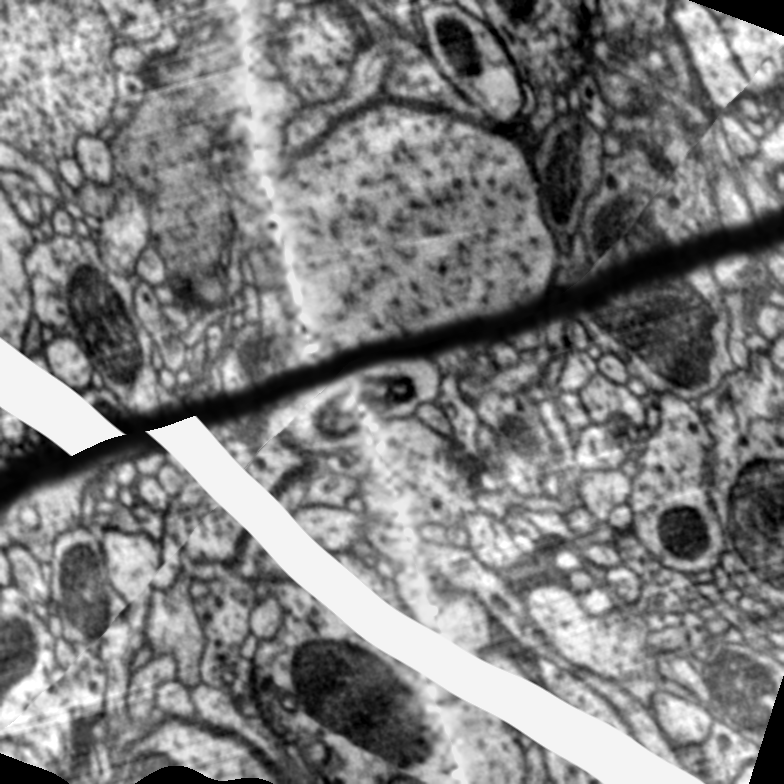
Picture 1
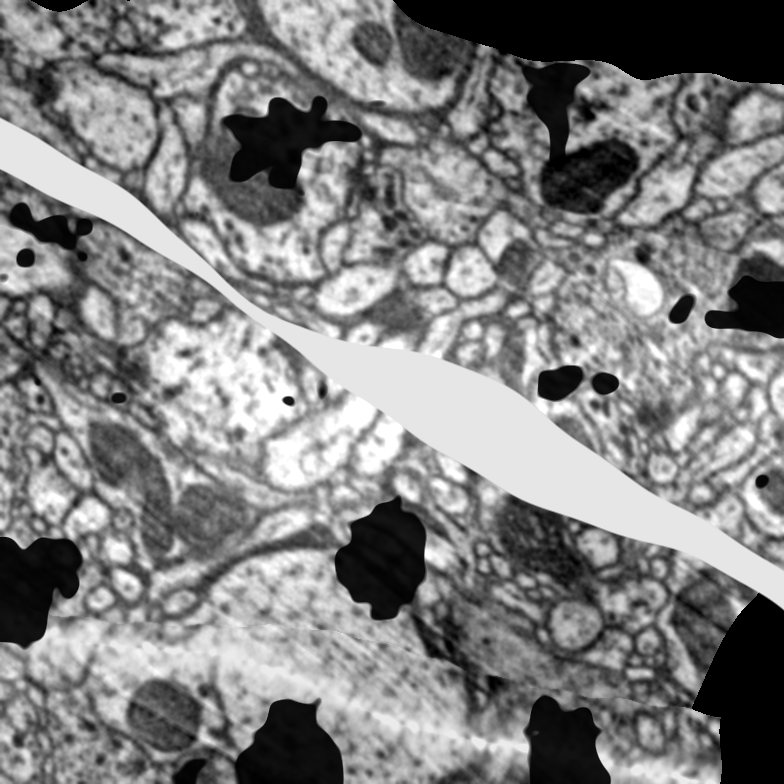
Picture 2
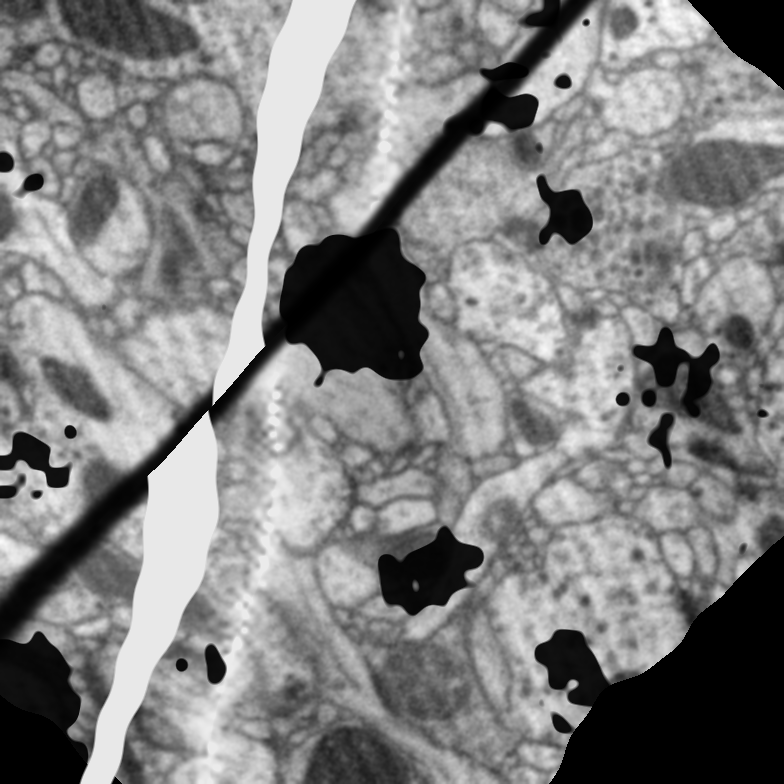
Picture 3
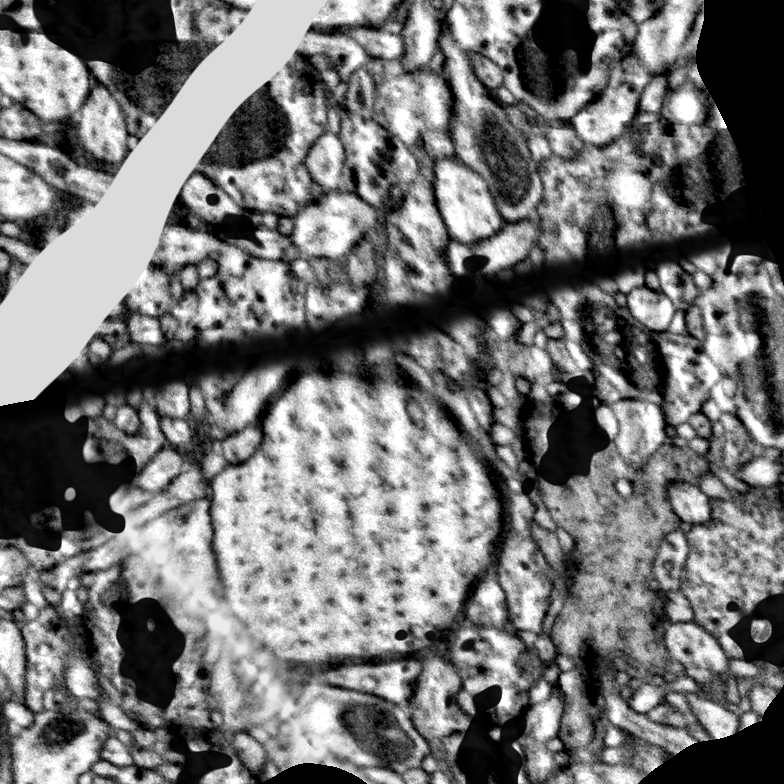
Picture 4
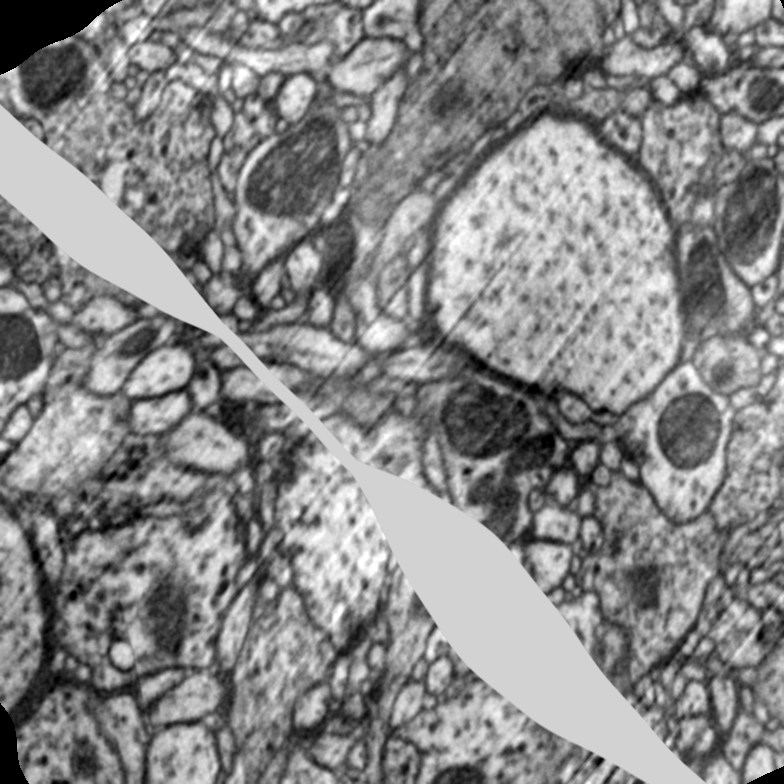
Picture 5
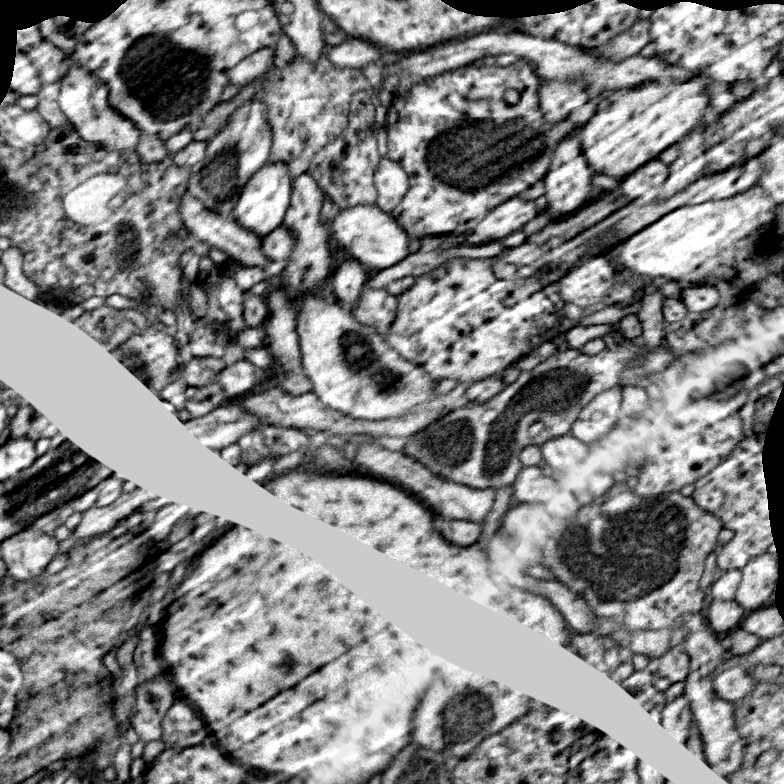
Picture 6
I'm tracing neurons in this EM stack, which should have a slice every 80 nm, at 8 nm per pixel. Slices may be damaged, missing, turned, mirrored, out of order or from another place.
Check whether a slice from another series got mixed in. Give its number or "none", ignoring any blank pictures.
3

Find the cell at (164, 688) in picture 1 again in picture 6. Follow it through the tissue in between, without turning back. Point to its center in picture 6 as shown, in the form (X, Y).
(352, 54)

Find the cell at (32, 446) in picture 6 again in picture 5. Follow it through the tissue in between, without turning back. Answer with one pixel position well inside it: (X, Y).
(298, 91)

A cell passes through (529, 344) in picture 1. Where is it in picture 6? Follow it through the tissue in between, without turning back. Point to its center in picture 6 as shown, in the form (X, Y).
(530, 485)

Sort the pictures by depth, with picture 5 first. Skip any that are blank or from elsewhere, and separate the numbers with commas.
5, 2, 6, 4, 1

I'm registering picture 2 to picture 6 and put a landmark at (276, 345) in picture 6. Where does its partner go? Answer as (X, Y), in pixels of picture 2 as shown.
(387, 449)

